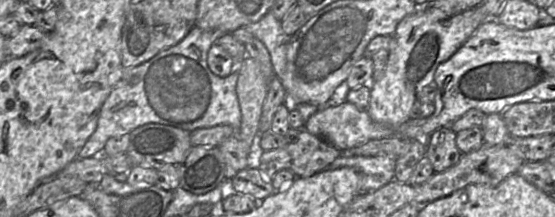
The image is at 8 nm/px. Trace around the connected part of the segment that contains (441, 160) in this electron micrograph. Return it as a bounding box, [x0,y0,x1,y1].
[426,126,462,173]

